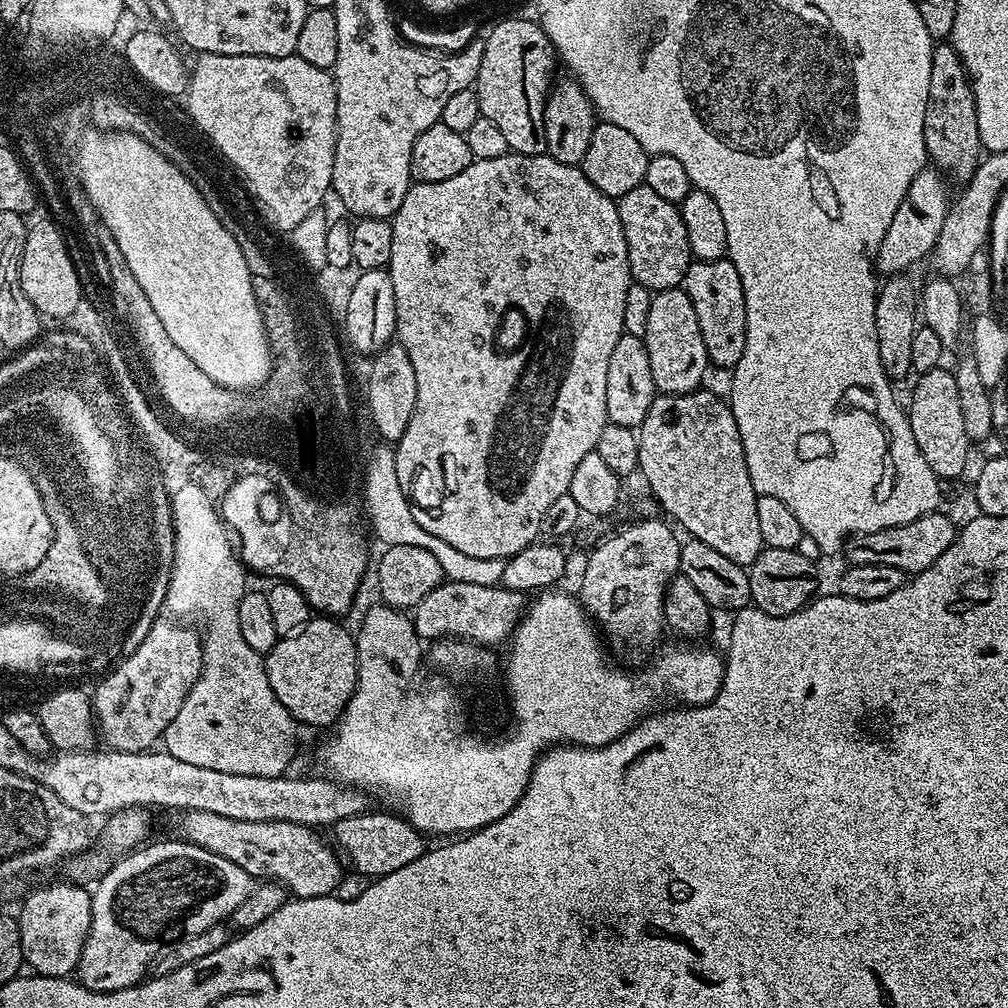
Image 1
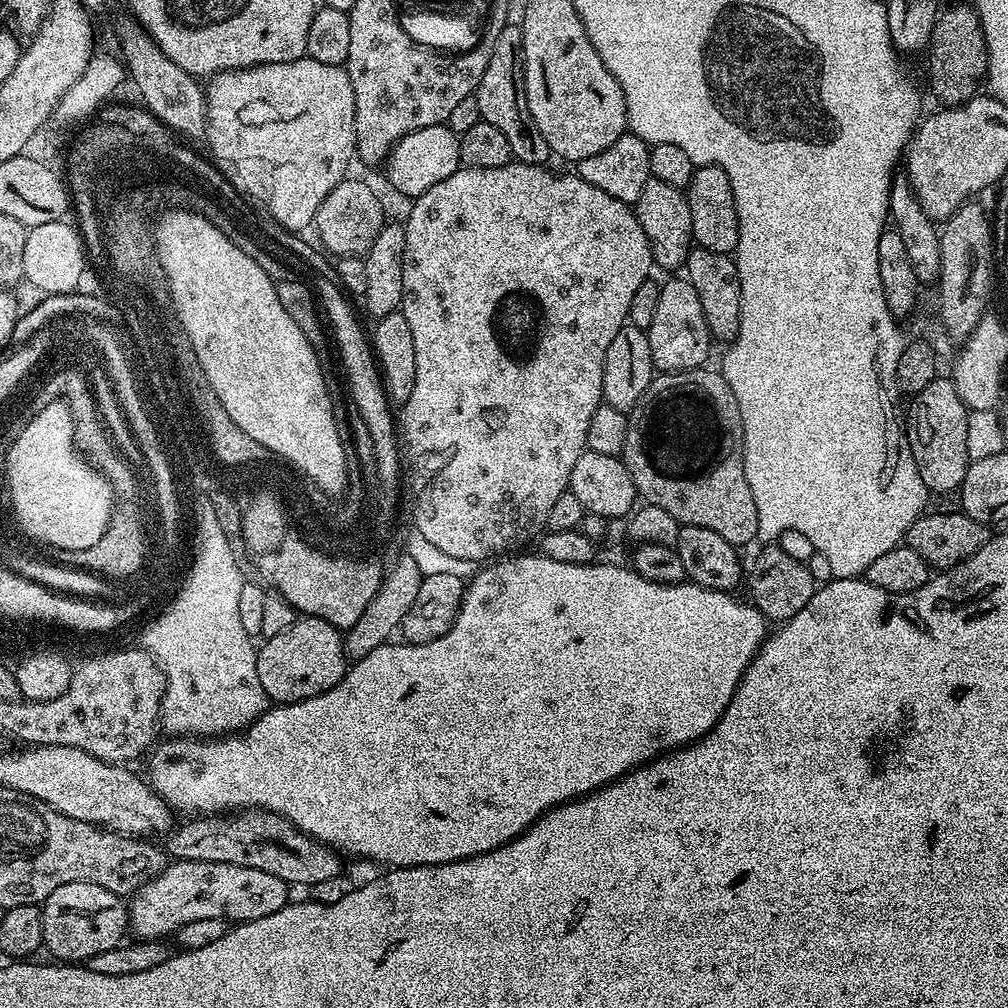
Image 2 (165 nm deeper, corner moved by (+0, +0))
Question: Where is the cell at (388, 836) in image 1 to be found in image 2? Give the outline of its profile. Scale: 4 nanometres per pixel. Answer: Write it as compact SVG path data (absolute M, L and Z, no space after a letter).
M240 810L235 814L208 814L203 818L192 818L189 824L173 827L167 833L166 852L172 860L193 860L194 862L226 862L234 866L250 866L254 870L266 870L266 874L274 874L282 878L289 886L304 884L310 886L314 882L326 882L326 878L341 875L341 853L335 848L320 843L308 836L301 828L295 828L290 821L277 812L267 810Z

